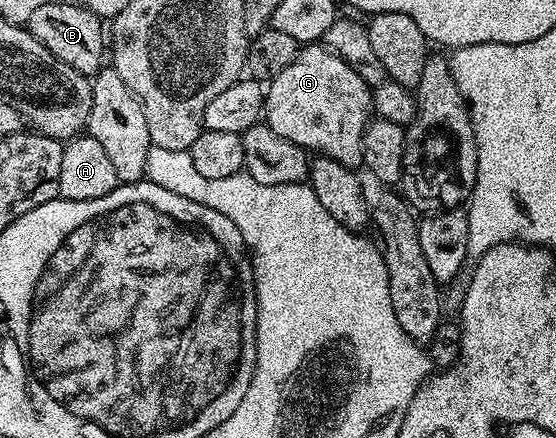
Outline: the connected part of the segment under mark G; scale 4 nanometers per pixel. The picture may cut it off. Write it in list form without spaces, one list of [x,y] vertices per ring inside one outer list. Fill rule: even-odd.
[[[323,44],[304,45],[293,64],[289,64],[289,68],[284,68],[282,72],[277,72],[265,90],[265,125],[273,128],[277,136],[285,136],[285,140],[297,144],[312,155],[332,158],[352,168],[363,166],[363,133],[372,117],[372,87],[361,80],[361,76],[357,76],[357,72],[353,72],[353,68],[349,68],[341,56]]]

